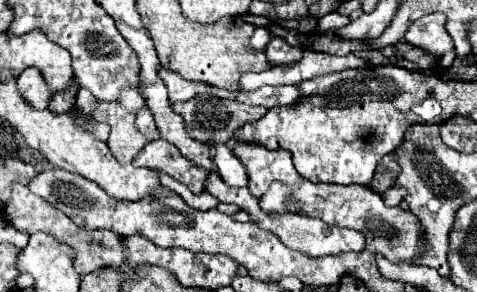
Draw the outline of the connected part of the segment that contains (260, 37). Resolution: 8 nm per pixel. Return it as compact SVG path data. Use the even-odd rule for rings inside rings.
M259 27L259 29L255 29L255 33L253 33L253 37L251 37L249 43L251 43L253 49L265 49L269 41L271 41L271 31Z

